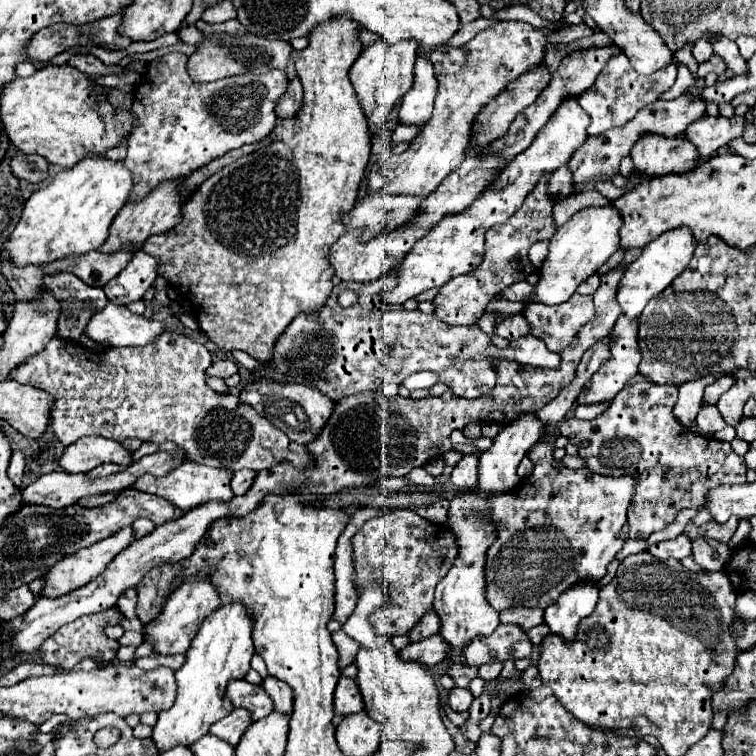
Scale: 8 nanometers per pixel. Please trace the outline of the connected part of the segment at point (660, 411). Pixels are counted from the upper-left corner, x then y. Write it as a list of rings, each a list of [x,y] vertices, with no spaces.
[[[641,381],[617,393],[605,409],[605,415],[593,421],[565,419],[559,425],[561,435],[579,447],[577,455],[585,461],[587,469],[597,475],[635,477],[637,489],[627,513],[631,539],[647,539],[651,533],[667,527],[675,519],[675,513],[685,507],[701,509],[701,501],[705,501],[703,495],[713,487],[747,481],[743,457],[739,457],[729,443],[697,435],[683,427],[673,417],[675,401],[675,385]]]

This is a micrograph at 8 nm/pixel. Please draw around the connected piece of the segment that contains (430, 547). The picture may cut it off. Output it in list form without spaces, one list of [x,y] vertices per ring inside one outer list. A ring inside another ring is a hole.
[[[391,511],[365,521],[351,539],[353,545],[353,585],[357,595],[365,587],[381,585],[389,597],[387,605],[377,609],[369,621],[377,635],[405,635],[413,625],[433,609],[433,589],[445,577],[457,559],[457,539],[447,525],[421,519],[415,511]]]

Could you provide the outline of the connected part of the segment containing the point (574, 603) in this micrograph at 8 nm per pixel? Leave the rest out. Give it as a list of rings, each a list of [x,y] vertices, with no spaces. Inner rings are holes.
[[[577,585],[577,589],[567,589],[553,605],[549,605],[549,609],[545,609],[543,621],[553,635],[559,635],[565,643],[573,643],[579,621],[593,613],[597,599],[597,585]]]

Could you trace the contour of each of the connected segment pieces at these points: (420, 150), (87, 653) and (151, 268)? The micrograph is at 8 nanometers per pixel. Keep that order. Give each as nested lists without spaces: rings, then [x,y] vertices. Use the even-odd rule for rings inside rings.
[[[501,21],[493,27],[477,33],[467,45],[463,47],[441,47],[431,51],[431,63],[435,67],[435,77],[439,83],[437,97],[435,97],[435,109],[431,119],[421,127],[419,135],[409,143],[409,149],[401,155],[393,157],[381,157],[369,173],[369,191],[375,193],[377,189],[385,189],[395,195],[415,195],[415,197],[427,197],[437,189],[437,185],[461,163],[461,157],[465,157],[465,149],[469,145],[469,125],[473,123],[473,117],[481,111],[481,105],[487,105],[497,93],[501,93],[513,79],[517,79],[521,73],[525,73],[531,65],[541,63],[545,57],[545,47],[549,45],[549,35],[555,31],[549,29],[535,29],[529,23],[519,21]]]
[[[111,607],[107,611],[99,611],[93,615],[83,615],[81,619],[75,619],[73,623],[67,623],[65,627],[61,627],[57,633],[53,633],[43,645],[41,645],[41,661],[55,665],[55,667],[63,667],[63,669],[71,669],[73,665],[77,665],[77,661],[81,659],[95,659],[99,663],[111,663],[117,655],[119,643],[109,639],[103,633],[105,625],[117,625],[119,623],[119,611],[117,607]]]
[[[135,251],[127,267],[113,281],[109,281],[103,287],[103,291],[111,303],[127,305],[131,301],[139,301],[143,293],[151,287],[155,277],[157,277],[157,259],[149,257],[145,251]],[[117,285],[123,291],[115,291]]]

